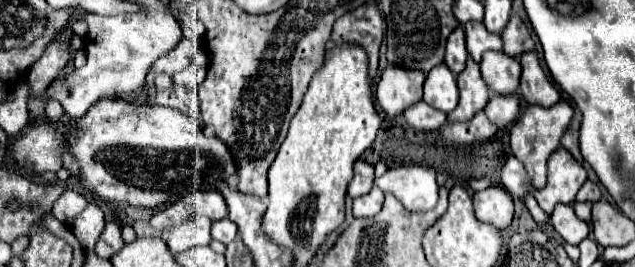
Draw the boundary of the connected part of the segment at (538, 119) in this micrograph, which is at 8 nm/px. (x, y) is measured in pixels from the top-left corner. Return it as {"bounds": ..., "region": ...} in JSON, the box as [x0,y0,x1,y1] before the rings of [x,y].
{"bounds":[510,101,574,189],"region":[[[566,101],[556,103],[552,109],[544,109],[540,105],[530,105],[520,115],[520,119],[514,123],[514,127],[510,131],[512,153],[514,153],[514,157],[520,163],[524,163],[524,167],[526,167],[530,179],[532,179],[532,187],[534,189],[540,189],[540,187],[546,185],[546,163],[548,163],[548,157],[554,153],[556,147],[560,147],[560,137],[568,129],[572,115],[574,115],[574,109]]]}

